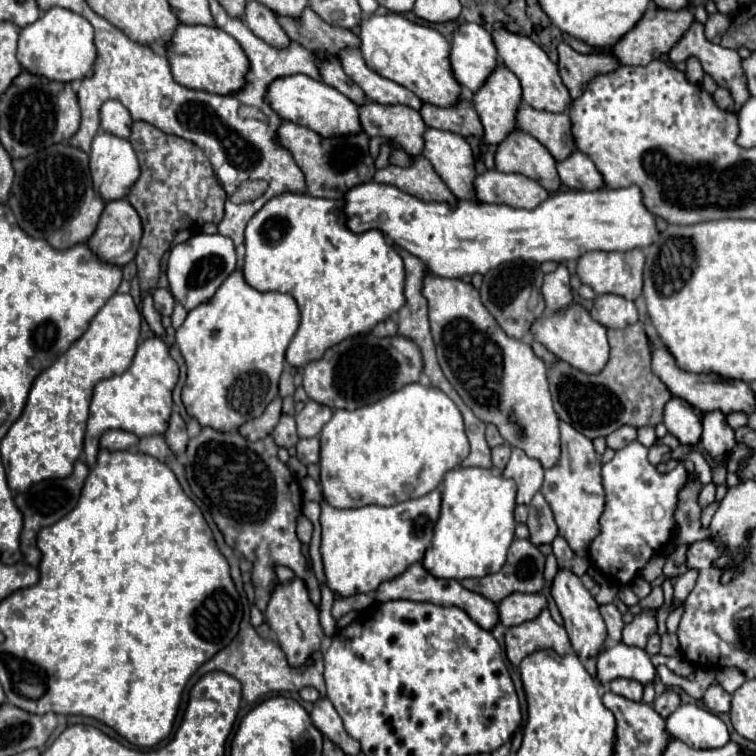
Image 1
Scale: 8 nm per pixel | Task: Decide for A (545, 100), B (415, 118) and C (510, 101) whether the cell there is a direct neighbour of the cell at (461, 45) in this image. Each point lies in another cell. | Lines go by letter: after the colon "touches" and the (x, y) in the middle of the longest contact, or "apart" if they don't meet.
A: touches (495, 48)
B: apart
C: touches (485, 79)

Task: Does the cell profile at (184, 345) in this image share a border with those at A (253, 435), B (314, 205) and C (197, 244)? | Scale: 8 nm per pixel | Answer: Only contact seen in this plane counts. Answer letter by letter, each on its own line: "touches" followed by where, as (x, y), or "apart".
A: touches (261, 413)
B: touches (280, 293)
C: touches (215, 291)

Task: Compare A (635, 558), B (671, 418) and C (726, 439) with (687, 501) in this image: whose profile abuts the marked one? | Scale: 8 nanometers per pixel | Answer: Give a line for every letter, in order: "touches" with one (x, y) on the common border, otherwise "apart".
A: touches (676, 502)
B: apart
C: apart

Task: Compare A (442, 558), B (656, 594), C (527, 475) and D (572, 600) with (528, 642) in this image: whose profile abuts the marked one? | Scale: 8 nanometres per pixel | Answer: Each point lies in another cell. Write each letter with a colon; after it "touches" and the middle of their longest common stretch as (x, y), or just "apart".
A: apart
B: apart
C: apart
D: touches (568, 638)

